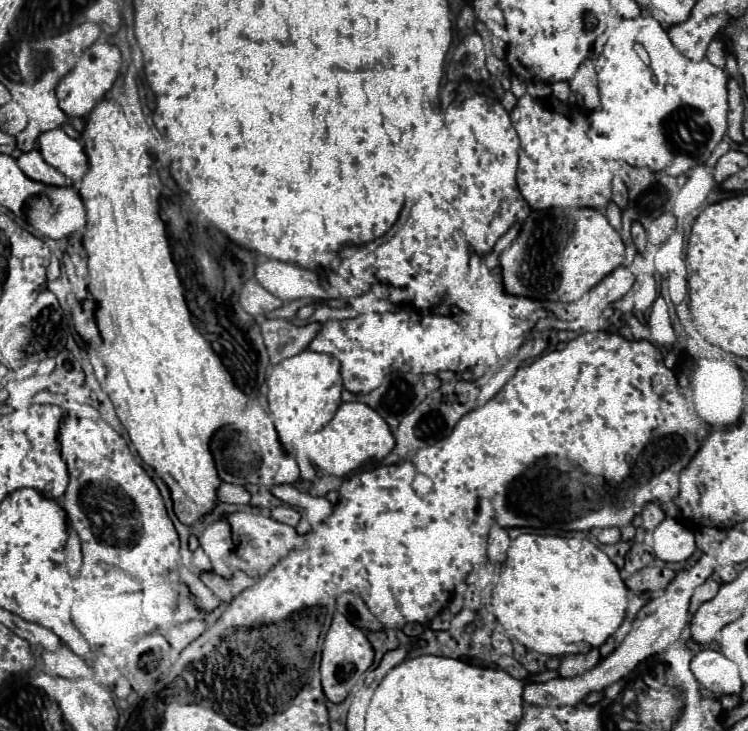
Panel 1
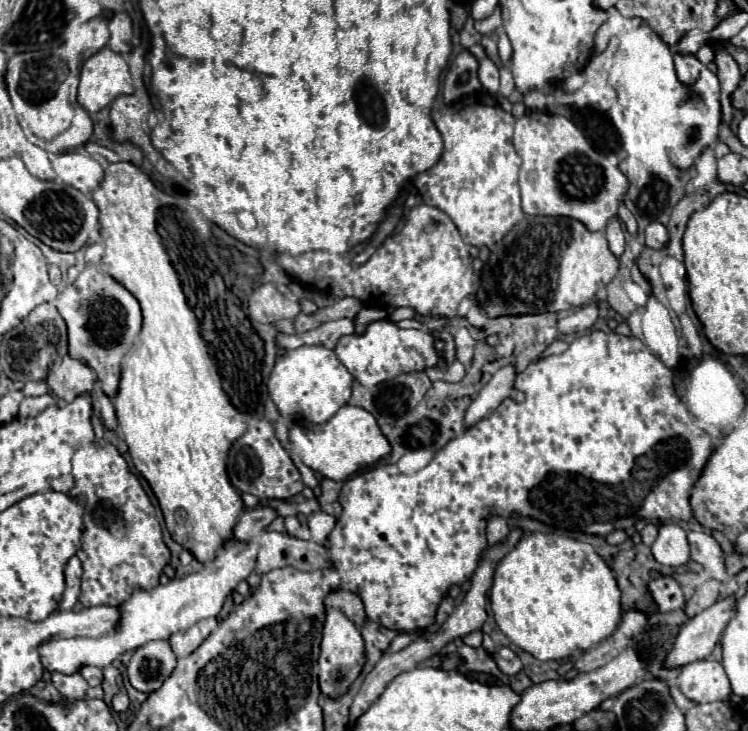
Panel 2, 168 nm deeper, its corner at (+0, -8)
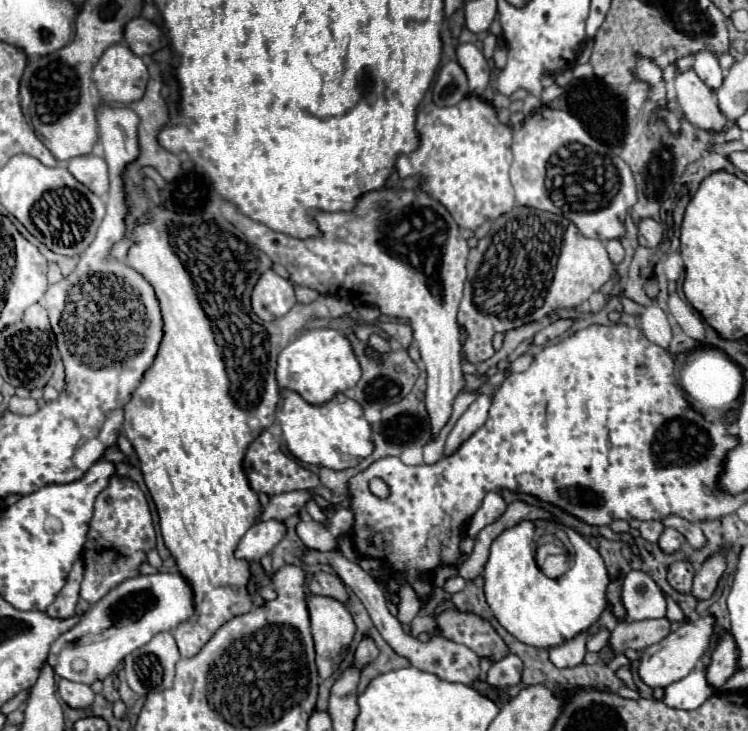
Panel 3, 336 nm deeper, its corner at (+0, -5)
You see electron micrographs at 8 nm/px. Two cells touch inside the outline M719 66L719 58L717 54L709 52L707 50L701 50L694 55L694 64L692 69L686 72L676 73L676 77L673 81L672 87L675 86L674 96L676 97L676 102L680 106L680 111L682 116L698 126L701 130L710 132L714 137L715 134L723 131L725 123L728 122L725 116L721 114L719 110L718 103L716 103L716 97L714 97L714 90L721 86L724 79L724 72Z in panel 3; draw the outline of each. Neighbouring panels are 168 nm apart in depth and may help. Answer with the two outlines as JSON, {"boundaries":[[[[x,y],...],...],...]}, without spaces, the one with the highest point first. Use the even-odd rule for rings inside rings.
{"boundaries":[[[[701,50],[701,52],[697,52],[697,55],[694,55],[692,70],[712,90],[719,88],[723,82],[725,74],[721,69],[717,54],[713,54],[713,52],[707,50]]],[[[692,69],[686,72],[676,73],[672,87],[675,86],[674,96],[680,106],[682,116],[698,126],[701,130],[715,134],[723,131],[725,123],[728,122],[721,114],[714,90],[709,88],[699,79],[699,76]]]]}

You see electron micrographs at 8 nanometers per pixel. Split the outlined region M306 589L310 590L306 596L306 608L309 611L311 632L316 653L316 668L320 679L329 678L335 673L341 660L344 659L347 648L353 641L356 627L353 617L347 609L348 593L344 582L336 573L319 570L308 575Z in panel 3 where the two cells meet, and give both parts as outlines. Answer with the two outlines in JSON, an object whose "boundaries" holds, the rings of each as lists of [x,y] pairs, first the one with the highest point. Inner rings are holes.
{"boundaries":[[[[319,570],[318,572],[308,575],[306,589],[310,590],[310,594],[330,596],[347,605],[348,593],[346,585],[338,578],[336,573]]],[[[308,594],[306,596],[306,608],[309,611],[311,632],[316,653],[316,668],[320,679],[329,678],[335,673],[341,660],[344,659],[347,648],[353,641],[356,627],[353,617],[346,605],[340,600],[330,596]]]]}

